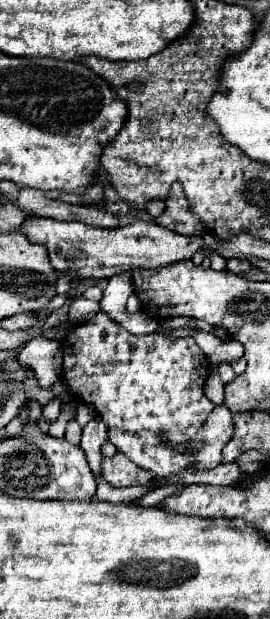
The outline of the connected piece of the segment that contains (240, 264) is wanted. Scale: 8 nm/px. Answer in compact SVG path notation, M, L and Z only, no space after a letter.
M232 258L232 260L228 260L226 268L228 268L230 272L234 272L234 274L246 274L246 272L254 270L254 266L252 266L250 262L246 262L246 260L238 260L238 258Z

